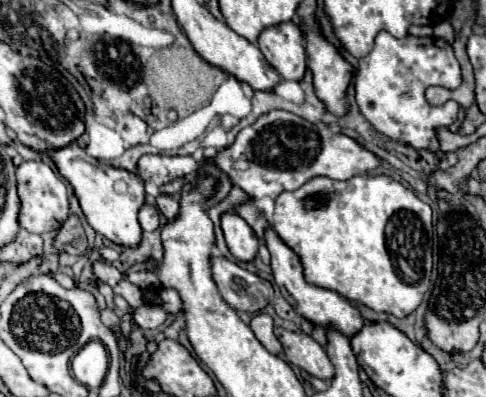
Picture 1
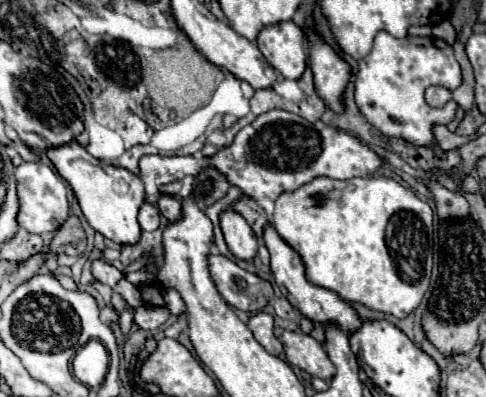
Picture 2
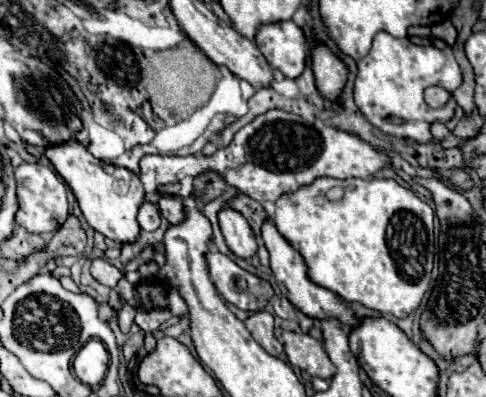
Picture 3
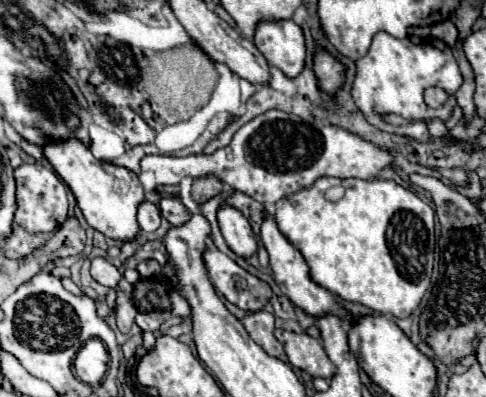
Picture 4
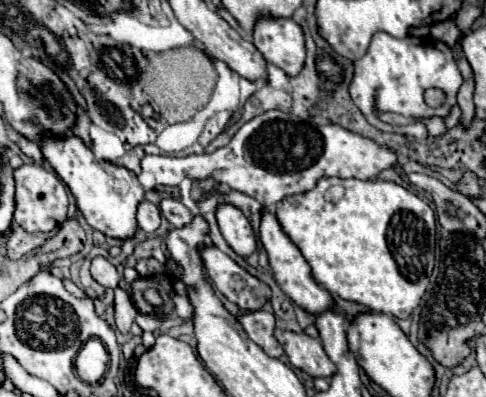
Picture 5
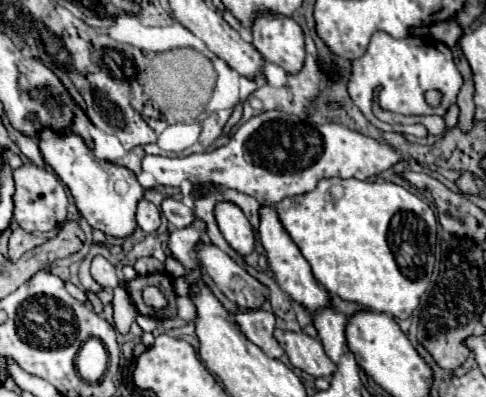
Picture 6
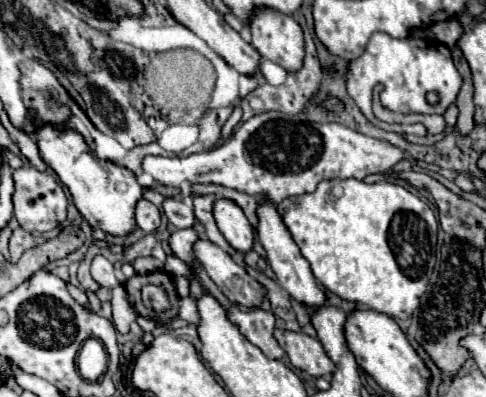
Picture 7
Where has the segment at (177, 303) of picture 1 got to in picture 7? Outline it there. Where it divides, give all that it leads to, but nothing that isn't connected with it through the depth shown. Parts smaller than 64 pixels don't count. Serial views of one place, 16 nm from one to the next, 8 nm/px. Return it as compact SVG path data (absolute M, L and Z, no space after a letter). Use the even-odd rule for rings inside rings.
M190 296L180 298L180 318L190 322L190 324L198 324L200 322L200 314L198 314L196 302Z

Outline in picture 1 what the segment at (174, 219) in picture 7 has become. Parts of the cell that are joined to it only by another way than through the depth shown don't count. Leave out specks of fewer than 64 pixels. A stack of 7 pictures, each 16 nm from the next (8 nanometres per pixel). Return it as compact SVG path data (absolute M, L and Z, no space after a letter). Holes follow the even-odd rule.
M160 194L158 196L158 210L168 218L168 220L174 220L178 218L178 212L180 212L180 202L172 196L166 196L166 194Z

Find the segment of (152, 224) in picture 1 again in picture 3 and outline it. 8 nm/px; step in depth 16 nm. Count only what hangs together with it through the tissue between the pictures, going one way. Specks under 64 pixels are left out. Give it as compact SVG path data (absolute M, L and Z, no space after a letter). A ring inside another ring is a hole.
M142 202L140 210L138 210L138 224L142 230L146 232L154 232L160 226L160 212L158 206L150 204L150 202Z

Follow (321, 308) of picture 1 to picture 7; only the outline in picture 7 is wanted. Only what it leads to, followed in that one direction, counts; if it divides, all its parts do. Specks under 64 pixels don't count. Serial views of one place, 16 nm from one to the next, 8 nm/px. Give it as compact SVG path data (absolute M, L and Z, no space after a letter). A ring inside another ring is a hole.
M262 200L258 204L258 238L268 254L268 264L272 266L276 278L278 278L278 284L294 298L294 300L300 300L304 302L308 308L318 308L326 302L326 296L322 292L322 288L318 288L316 284L316 278L312 276L310 272L310 266L308 262L304 260L304 256L300 256L300 248L296 248L296 242L292 240L292 234L288 232L286 224L282 222L282 216L278 214L276 206L270 202L270 200Z

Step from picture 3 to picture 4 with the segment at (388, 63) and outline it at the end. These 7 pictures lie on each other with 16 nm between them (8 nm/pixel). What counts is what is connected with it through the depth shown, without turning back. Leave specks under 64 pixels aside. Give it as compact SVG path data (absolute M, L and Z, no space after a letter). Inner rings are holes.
M378 32L372 38L370 50L364 58L360 58L356 62L356 76L352 82L352 98L354 104L360 108L360 112L366 116L366 120L384 130L384 132L392 132L392 134L400 134L400 136L410 136L416 140L428 140L428 128L424 124L424 120L430 118L440 118L446 120L452 112L452 108L456 106L456 90L462 84L462 74L458 70L458 64L452 56L450 50L444 50L444 42L436 40L432 36L428 38L418 38L418 36L408 36L408 38L394 38L386 32ZM438 86L448 94L448 100L440 106L440 108L430 108L424 102L424 90ZM384 112L396 112L404 118L414 120L412 124L406 126L392 126L388 122L380 120L380 114Z

